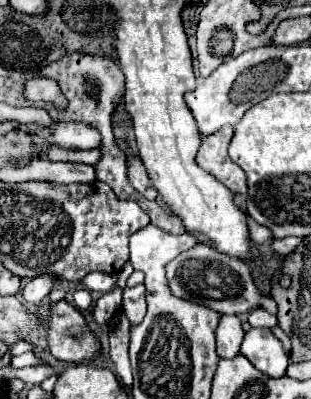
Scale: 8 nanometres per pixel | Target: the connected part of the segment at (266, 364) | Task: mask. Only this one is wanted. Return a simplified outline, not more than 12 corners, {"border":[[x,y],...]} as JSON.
{"border":[[250,329],[240,353],[268,377],[290,363],[270,329]]}

